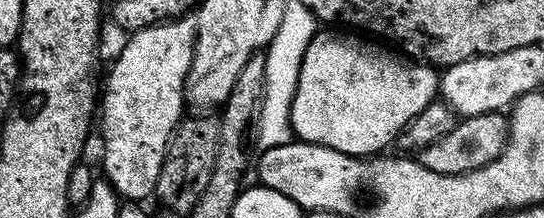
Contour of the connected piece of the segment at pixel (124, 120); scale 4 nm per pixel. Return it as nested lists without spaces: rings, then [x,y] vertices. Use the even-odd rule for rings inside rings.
[[[183,16],[173,20],[155,22],[143,30],[129,35],[118,54],[118,59],[110,66],[106,87],[100,90],[100,114],[102,110],[102,170],[105,181],[122,200],[146,200],[156,188],[160,168],[164,164],[164,152],[168,148],[170,133],[184,117],[184,95],[186,77],[192,64],[194,32],[196,22],[193,17]]]

